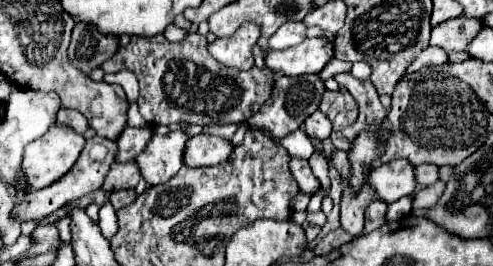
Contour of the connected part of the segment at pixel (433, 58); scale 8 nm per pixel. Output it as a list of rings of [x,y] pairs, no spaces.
[[[427,47],[421,55],[417,55],[417,59],[409,65],[407,73],[405,75],[411,75],[413,71],[425,67],[425,65],[441,65],[441,63],[447,63],[447,53],[443,47]]]

